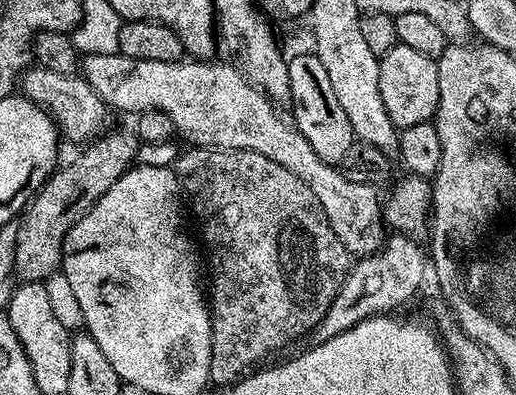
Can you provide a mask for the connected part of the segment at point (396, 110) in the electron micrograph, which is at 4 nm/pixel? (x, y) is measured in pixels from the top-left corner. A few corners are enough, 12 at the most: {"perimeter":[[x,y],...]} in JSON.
{"perimeter":[[400,43],[379,57],[379,93],[398,130],[433,121],[436,60]]}

